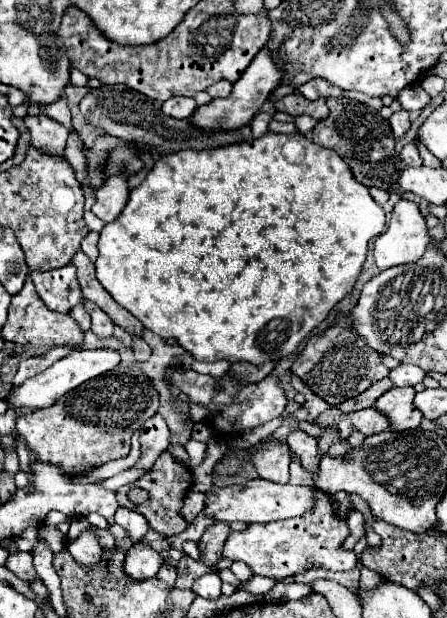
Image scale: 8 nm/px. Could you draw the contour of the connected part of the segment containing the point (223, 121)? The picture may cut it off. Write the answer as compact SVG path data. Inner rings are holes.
M263 47L257 53L257 57L251 61L251 65L245 69L241 79L237 83L233 83L233 93L227 99L215 99L209 105L199 107L195 111L195 115L191 117L191 121L195 121L195 125L199 125L199 127L203 127L207 131L237 129L237 127L249 123L251 117L255 117L259 113L265 99L269 99L269 95L275 91L275 87L279 87L281 79L283 79L283 71L273 63L271 53L267 51L267 47Z

